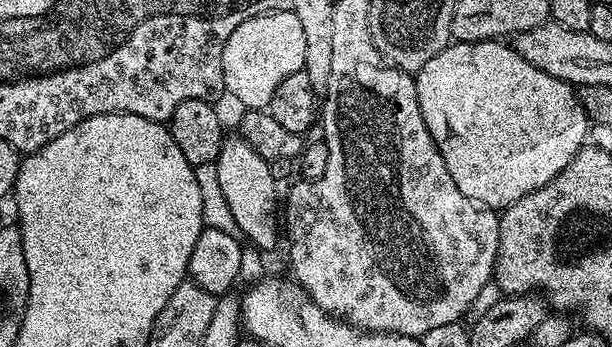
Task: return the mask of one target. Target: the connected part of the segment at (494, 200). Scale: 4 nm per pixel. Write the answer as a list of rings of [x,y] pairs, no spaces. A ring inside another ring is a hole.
[[[505,41],[454,42],[444,47],[436,56],[432,56],[432,60],[428,60],[428,64],[421,66],[416,72],[414,83],[416,84],[416,96],[420,100],[420,112],[424,116],[424,124],[428,124],[428,132],[432,136],[440,156],[444,156],[444,164],[448,168],[448,172],[452,172],[452,180],[456,180],[456,188],[460,188],[460,192],[464,192],[464,196],[477,202],[483,202],[496,211],[505,210],[506,207],[516,204],[516,200],[536,192],[544,184],[548,184],[557,174],[564,172],[564,168],[568,168],[568,164],[576,157],[579,150],[587,145],[588,119],[579,98],[579,91],[569,82],[556,80],[556,76],[548,76],[548,72],[540,72],[540,68],[532,68],[532,64],[528,64],[528,60],[524,60],[524,56],[517,54],[513,45],[507,44]]]

